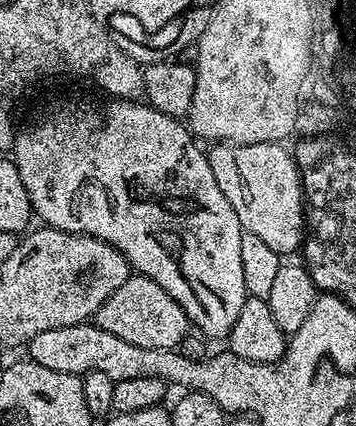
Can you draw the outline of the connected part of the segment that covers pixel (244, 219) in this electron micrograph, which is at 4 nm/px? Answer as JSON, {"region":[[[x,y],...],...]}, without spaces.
{"region":[[[282,143],[220,144],[207,152],[207,161],[221,186],[221,194],[229,198],[237,222],[244,232],[257,234],[280,256],[287,258],[290,252],[298,253],[305,239],[305,197],[301,169],[294,155],[283,149]]]}

